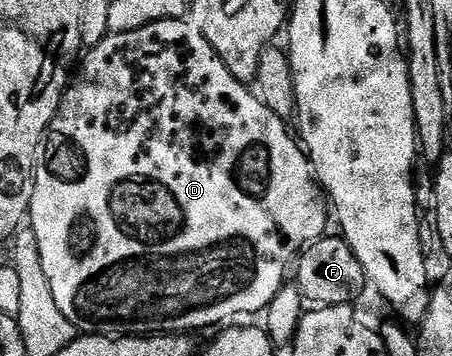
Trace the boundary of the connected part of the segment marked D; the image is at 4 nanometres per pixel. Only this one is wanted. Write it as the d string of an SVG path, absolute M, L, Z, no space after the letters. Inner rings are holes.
M170 18L133 32L108 33L101 44L90 47L86 54L82 59L83 67L82 62L78 67L79 79L68 85L55 119L47 127L45 145L35 159L35 187L29 211L29 228L37 236L37 248L41 248L41 268L45 268L45 280L49 280L49 292L53 292L57 308L61 308L61 316L72 322L79 332L99 332L104 329L102 326L108 326L119 336L158 336L186 335L191 332L187 330L203 330L206 326L218 327L230 323L238 319L235 318L238 314L266 311L273 296L277 296L285 284L286 278L283 277L287 269L289 274L297 255L312 242L324 237L326 230L323 229L327 226L324 199L310 157L293 134L291 139L288 123L269 112L258 94L231 75L217 52L213 52L209 40L205 40L199 31L198 25L190 20ZM79 214L91 214L91 218L95 218L95 226L99 226L99 246L91 250L91 258L75 258L75 254L71 254L71 246L67 246L67 226L71 226Z

